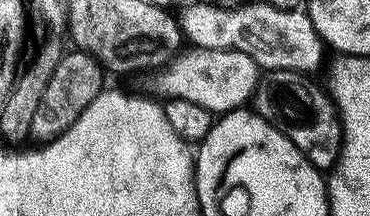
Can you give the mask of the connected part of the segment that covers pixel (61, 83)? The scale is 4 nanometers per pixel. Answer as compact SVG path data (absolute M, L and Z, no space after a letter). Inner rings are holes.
M73 48L66 52L59 64L55 64L51 80L47 80L43 100L39 100L39 108L35 111L35 120L31 120L32 135L41 138L39 140L52 140L71 128L71 124L75 124L81 113L100 96L106 85L104 73L101 63L85 51Z

